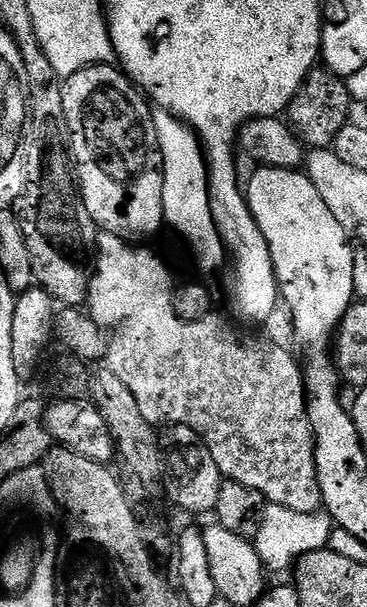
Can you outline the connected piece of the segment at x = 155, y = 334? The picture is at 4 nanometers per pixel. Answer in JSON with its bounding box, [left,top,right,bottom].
[86,231,322,513]

